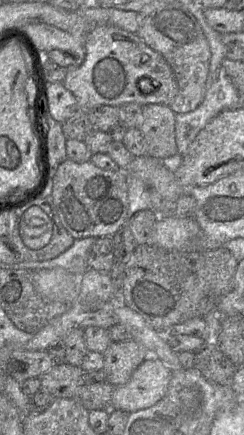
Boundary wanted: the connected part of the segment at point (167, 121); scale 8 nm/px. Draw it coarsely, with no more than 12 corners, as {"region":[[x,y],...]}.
{"region":[[167,105],[143,106],[139,127],[146,155],[178,154],[175,113]]}

